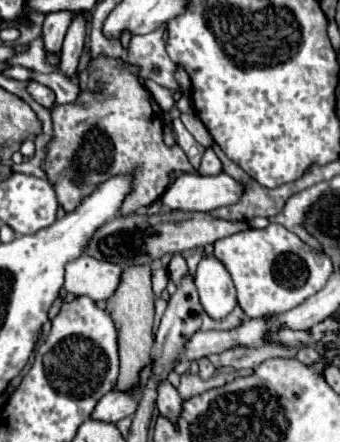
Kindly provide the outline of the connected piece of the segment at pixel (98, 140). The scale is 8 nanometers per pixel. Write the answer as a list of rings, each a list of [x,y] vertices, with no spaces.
[[[96,56],[90,60],[90,66],[78,74],[78,86],[80,86],[80,96],[76,104],[62,104],[54,108],[55,95],[49,88],[37,83],[30,82],[28,93],[39,104],[48,110],[52,110],[52,120],[54,120],[54,140],[48,146],[48,158],[46,158],[46,172],[50,182],[54,182],[54,190],[58,196],[60,206],[64,206],[66,212],[72,212],[94,188],[96,184],[108,180],[110,176],[122,174],[122,172],[132,172],[134,174],[134,190],[126,198],[122,206],[122,214],[136,212],[140,206],[150,206],[156,202],[164,190],[168,188],[168,176],[172,170],[182,170],[182,172],[196,172],[186,154],[178,144],[174,148],[168,148],[162,140],[162,110],[158,108],[156,100],[148,92],[146,86],[138,82],[138,68],[134,64],[128,64],[120,58],[110,58],[110,56]]]

